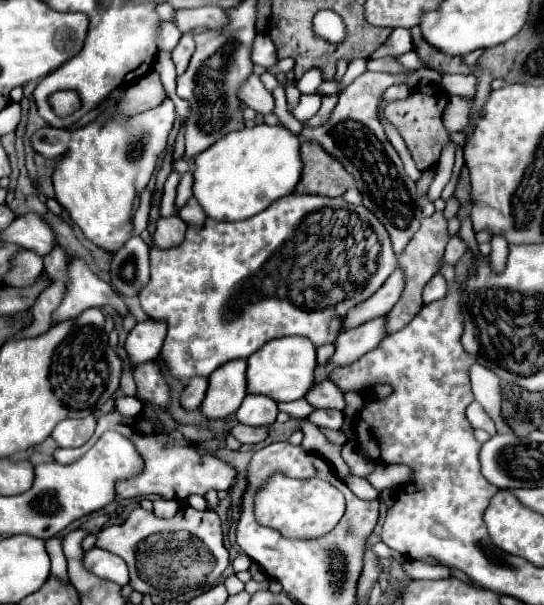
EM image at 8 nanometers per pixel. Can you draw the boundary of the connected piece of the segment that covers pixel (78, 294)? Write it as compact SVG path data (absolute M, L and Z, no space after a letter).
M70 256L68 260L68 284L60 308L52 312L52 324L80 316L90 306L112 306L120 316L128 314L120 294L104 280L100 280L84 260Z

